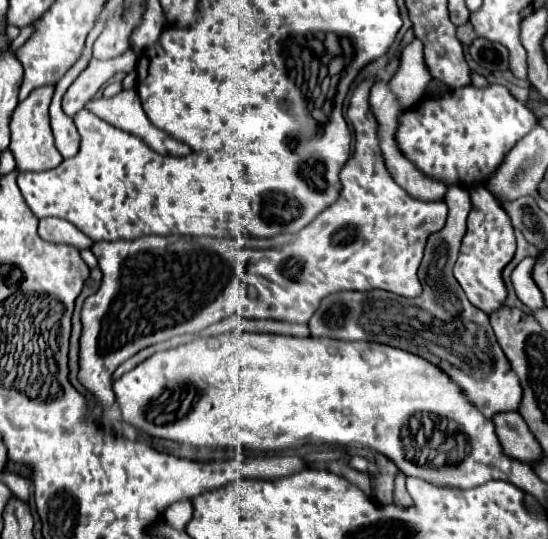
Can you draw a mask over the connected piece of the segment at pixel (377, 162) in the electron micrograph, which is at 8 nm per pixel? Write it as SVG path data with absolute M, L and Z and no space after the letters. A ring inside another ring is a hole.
M365 78L351 94L351 100L349 100L349 108L347 108L347 118L351 120L353 124L353 130L355 130L355 154L345 162L339 178L341 178L341 196L337 198L335 204L331 204L329 208L325 208L309 226L305 226L301 232L297 234L279 234L279 236L273 236L269 238L269 248L263 248L263 250L257 250L257 248L249 248L249 242L251 238L247 236L241 236L241 238L193 238L193 236L143 236L143 238L137 238L133 242L95 242L93 244L93 254L97 256L99 260L99 268L103 272L103 282L99 286L99 290L89 296L83 304L83 310L81 310L81 322L83 322L83 334L81 334L81 352L79 352L79 364L81 364L81 372L79 372L79 380L85 388L89 388L95 398L101 402L103 408L109 408L113 402L115 402L115 392L111 388L111 376L115 372L115 368L125 362L127 358L131 358L133 354L137 354L139 350L151 346L151 344L157 344L157 342L163 342L163 340L169 340L173 336L179 336L179 334L193 334L193 332L199 332L235 312L243 312L243 316L249 316L253 318L251 314L257 314L259 318L271 318L271 320L287 320L287 322L301 322L301 324L307 324L309 318L313 316L313 312L319 308L319 302L333 294L333 292L343 292L343 290L359 290L359 292L367 292L367 290L387 290L387 292L393 292L393 294L399 294L399 296L405 296L405 298L415 298L421 294L421 282L417 280L417 268L421 264L421 258L423 258L423 250L425 250L425 242L429 238L429 234L433 232L439 232L443 226L445 226L445 218L447 218L447 204L443 200L439 202L425 202L425 200L415 200L411 198L389 174L389 170L385 168L385 162L383 162L383 156L381 156L381 146L379 146L379 124L369 108L369 90L371 86L375 84L375 78Z

